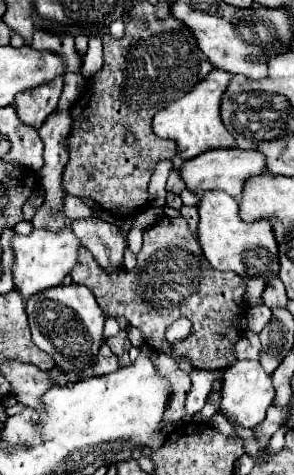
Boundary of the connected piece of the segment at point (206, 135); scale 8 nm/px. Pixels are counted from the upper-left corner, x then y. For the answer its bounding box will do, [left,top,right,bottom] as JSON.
[153,69,235,159]

